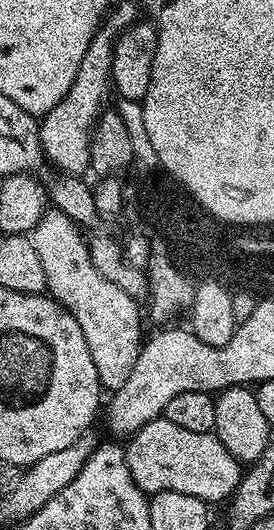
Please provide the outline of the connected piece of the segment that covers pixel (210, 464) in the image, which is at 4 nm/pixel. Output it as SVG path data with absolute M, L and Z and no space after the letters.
M157 419L141 426L126 441L127 465L133 482L143 492L176 492L193 494L208 502L226 501L235 492L235 487L243 479L244 465L219 441L214 431L194 432L176 426L174 422Z

